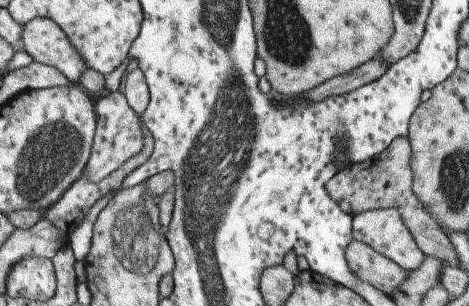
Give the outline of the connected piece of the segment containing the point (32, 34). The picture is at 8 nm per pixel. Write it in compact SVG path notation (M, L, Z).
M43 17L34 18L22 27L21 42L26 53L37 62L59 69L69 84L78 85L88 66L61 27Z

